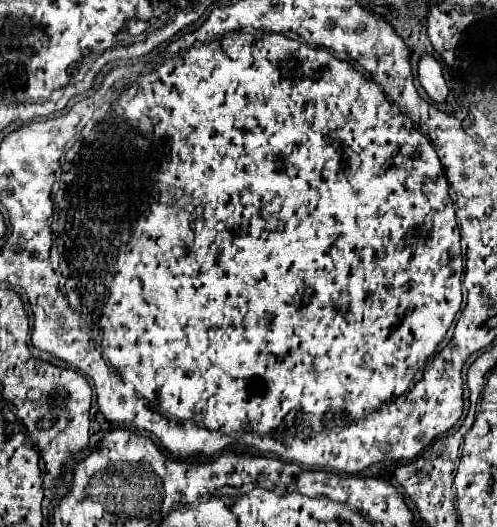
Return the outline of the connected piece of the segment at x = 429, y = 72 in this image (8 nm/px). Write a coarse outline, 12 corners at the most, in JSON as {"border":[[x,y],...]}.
{"border":[[431,54],[419,60],[419,82],[433,102],[449,90],[443,68]]}

